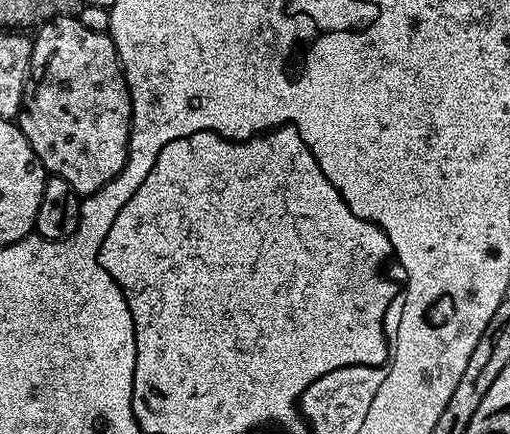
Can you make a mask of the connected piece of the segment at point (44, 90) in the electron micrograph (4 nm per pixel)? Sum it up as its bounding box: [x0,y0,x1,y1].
[17,16,131,197]

